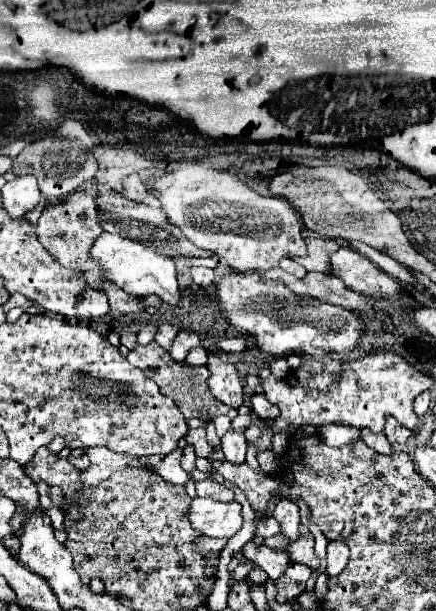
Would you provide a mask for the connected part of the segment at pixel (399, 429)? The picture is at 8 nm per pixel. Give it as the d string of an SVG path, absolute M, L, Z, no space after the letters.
M388 417L386 419L386 427L384 427L384 435L388 437L390 443L406 443L408 437L412 435L412 431L402 427L394 417Z

